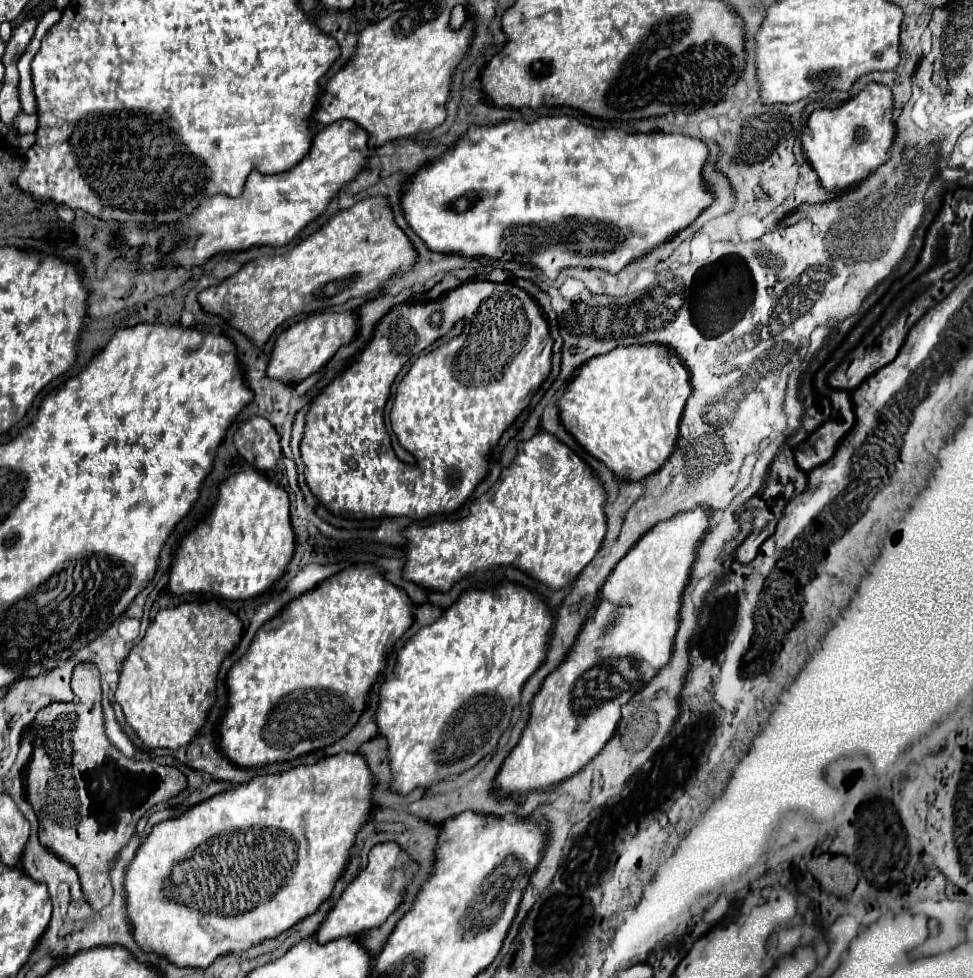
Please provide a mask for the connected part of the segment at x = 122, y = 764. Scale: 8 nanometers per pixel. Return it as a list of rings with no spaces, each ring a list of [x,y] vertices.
[[[80,663],[74,667],[72,691],[74,699],[70,703],[52,703],[44,707],[32,723],[34,753],[26,769],[26,795],[40,823],[40,843],[78,871],[84,899],[90,903],[90,907],[94,907],[94,911],[98,911],[110,903],[114,893],[110,883],[110,863],[114,863],[120,849],[134,835],[138,819],[154,805],[186,791],[188,781],[176,767],[128,759],[112,745],[112,741],[106,737],[102,691],[96,665]]]

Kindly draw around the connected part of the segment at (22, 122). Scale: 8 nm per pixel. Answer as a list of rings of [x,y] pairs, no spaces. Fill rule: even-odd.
[[[22,113],[22,115],[16,117],[16,123],[14,123],[14,125],[18,127],[18,131],[20,131],[22,135],[34,133],[34,131],[38,129],[38,115],[26,115],[26,113]]]

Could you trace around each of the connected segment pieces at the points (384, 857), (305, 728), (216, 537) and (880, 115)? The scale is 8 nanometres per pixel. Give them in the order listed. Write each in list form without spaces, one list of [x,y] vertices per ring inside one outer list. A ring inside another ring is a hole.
[[[398,843],[374,845],[368,855],[368,867],[346,887],[340,901],[332,907],[326,921],[320,925],[314,939],[318,943],[328,943],[338,937],[356,937],[362,931],[382,925],[390,913],[394,913],[402,903],[402,891],[406,891],[410,879],[418,871],[418,865],[398,847]]]
[[[358,563],[358,565],[350,565],[346,569],[342,569],[340,573],[324,579],[322,583],[318,583],[312,591],[300,595],[298,599],[294,599],[282,613],[280,617],[274,617],[270,619],[268,623],[264,623],[250,649],[246,651],[246,655],[232,665],[232,669],[228,671],[228,713],[224,715],[222,723],[218,725],[218,733],[220,733],[220,751],[222,755],[230,757],[232,763],[238,763],[240,767],[264,767],[264,765],[270,765],[270,763],[276,763],[276,761],[290,761],[290,759],[296,759],[300,755],[306,755],[306,753],[312,753],[312,751],[318,751],[318,749],[324,749],[328,745],[332,745],[334,741],[342,739],[344,735],[350,733],[350,729],[360,721],[362,713],[366,711],[368,707],[368,695],[370,695],[370,689],[372,685],[376,683],[378,675],[384,671],[386,667],[386,657],[390,653],[390,649],[394,647],[394,643],[410,629],[410,625],[414,623],[414,603],[410,601],[410,597],[406,595],[404,589],[392,585],[384,573],[374,567],[374,565],[368,565],[368,563]]]
[[[246,469],[236,475],[230,475],[220,485],[220,497],[210,513],[210,517],[200,523],[192,533],[184,537],[180,549],[176,551],[172,569],[170,569],[170,593],[218,593],[224,599],[252,599],[266,593],[288,569],[288,563],[294,555],[294,531],[290,525],[290,501],[288,493],[276,483],[268,481],[256,469]]]
[[[870,83],[860,95],[852,97],[844,105],[840,105],[836,109],[816,109],[810,115],[810,119],[806,123],[806,129],[804,129],[804,135],[802,135],[802,145],[804,145],[804,153],[806,153],[808,163],[818,173],[820,183],[826,191],[836,193],[836,191],[848,189],[852,185],[858,185],[872,171],[876,171],[880,165],[884,165],[888,161],[894,131],[896,131],[892,113],[894,113],[894,95],[892,95],[892,91],[882,83]]]

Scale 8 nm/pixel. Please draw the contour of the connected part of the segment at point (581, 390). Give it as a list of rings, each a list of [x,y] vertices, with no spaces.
[[[650,343],[650,345],[636,345],[636,347],[618,347],[606,355],[600,355],[600,357],[594,357],[590,359],[588,363],[584,363],[578,371],[578,375],[574,377],[574,381],[568,385],[568,389],[564,391],[562,399],[558,401],[558,409],[560,409],[560,419],[564,423],[564,427],[578,439],[578,443],[592,455],[596,457],[598,461],[602,461],[610,471],[614,471],[616,477],[620,479],[626,479],[626,481],[640,481],[644,479],[646,475],[658,471],[658,467],[662,467],[662,463],[666,463],[666,459],[672,455],[674,447],[676,447],[676,439],[678,439],[678,425],[680,425],[680,419],[682,419],[682,411],[694,391],[692,383],[690,383],[690,371],[684,367],[684,363],[672,353],[668,353],[670,349],[666,345],[658,345],[658,343]]]

